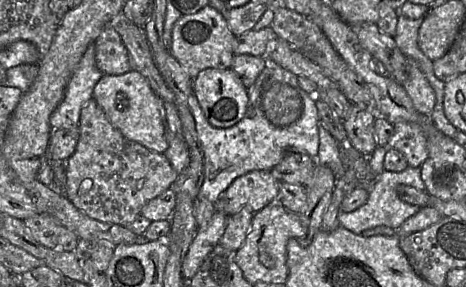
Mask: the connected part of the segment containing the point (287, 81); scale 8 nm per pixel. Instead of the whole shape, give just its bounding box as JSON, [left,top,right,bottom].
[188,64,319,204]

